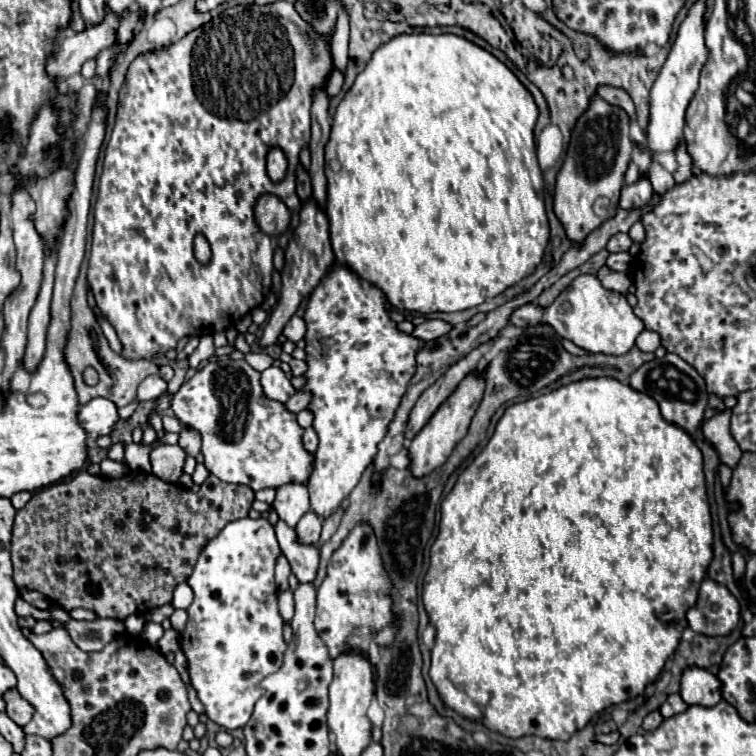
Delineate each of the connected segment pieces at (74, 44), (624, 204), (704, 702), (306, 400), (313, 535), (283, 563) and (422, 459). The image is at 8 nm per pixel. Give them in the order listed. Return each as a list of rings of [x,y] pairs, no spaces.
[[[106,8],[102,24],[86,24],[82,32],[74,32],[72,28],[60,32],[54,54],[46,64],[48,74],[56,82],[64,82],[68,76],[80,72],[88,58],[96,58],[100,50],[116,44],[114,32],[118,30],[118,20],[122,20],[122,16]]]
[[[640,178],[638,182],[622,188],[620,208],[624,208],[624,210],[640,210],[640,208],[646,208],[646,204],[648,204],[650,198],[652,198],[652,194],[654,194],[654,192],[652,192],[650,180]]]
[[[688,668],[682,676],[682,686],[680,686],[680,696],[684,698],[686,704],[698,704],[698,706],[714,706],[720,696],[720,682],[714,674],[710,674],[704,668]]]
[[[296,390],[296,394],[286,402],[286,408],[296,414],[296,412],[304,410],[304,408],[310,404],[310,400],[312,400],[310,392],[306,392],[306,390]]]
[[[308,512],[302,516],[302,520],[296,526],[296,536],[300,544],[316,544],[320,538],[320,518],[314,512]]]
[[[278,556],[278,564],[276,564],[276,584],[278,590],[288,590],[288,576],[290,576],[290,564],[286,560],[286,556]]]
[[[474,372],[468,374],[460,382],[460,386],[454,390],[454,394],[436,410],[436,414],[430,418],[430,422],[414,436],[414,440],[410,442],[410,448],[408,448],[410,472],[414,478],[422,478],[422,476],[430,474],[432,470],[440,468],[448,460],[448,456],[452,454],[458,440],[462,440],[462,436],[466,436],[470,420],[472,420],[472,416],[482,400],[482,394],[484,394],[482,376],[476,376]]]

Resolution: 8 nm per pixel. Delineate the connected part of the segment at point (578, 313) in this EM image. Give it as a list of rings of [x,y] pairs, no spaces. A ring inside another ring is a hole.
[[[592,274],[578,276],[550,306],[526,304],[512,312],[510,320],[516,326],[534,326],[534,324],[550,324],[562,338],[572,340],[576,346],[592,352],[592,354],[612,354],[624,356],[632,346],[636,336],[644,330],[644,322],[632,312],[632,306],[626,304],[626,298],[606,290],[600,280]]]

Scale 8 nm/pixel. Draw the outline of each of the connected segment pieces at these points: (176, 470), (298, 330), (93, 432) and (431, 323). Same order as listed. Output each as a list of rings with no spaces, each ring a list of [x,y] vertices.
[[[174,444],[174,446],[156,446],[150,452],[150,464],[152,464],[152,474],[158,476],[160,480],[166,480],[170,484],[178,482],[182,476],[182,466],[186,460],[186,452]]]
[[[292,316],[290,322],[284,326],[284,332],[282,332],[288,340],[292,342],[298,342],[304,338],[306,334],[306,322],[302,320],[302,316]]]
[[[94,398],[80,408],[78,420],[88,432],[88,438],[98,438],[112,432],[114,424],[118,422],[118,408],[112,400]]]
[[[426,320],[426,322],[422,322],[422,324],[418,324],[418,326],[414,328],[412,336],[418,338],[418,340],[428,342],[428,340],[436,340],[436,338],[444,336],[450,328],[452,328],[452,326],[446,324],[444,320]]]

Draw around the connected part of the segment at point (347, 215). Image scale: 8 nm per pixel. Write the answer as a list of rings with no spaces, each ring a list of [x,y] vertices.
[[[398,34],[382,44],[356,76],[354,86],[338,104],[332,134],[326,144],[326,178],[328,204],[326,216],[330,222],[330,240],[336,262],[352,270],[358,278],[368,280],[384,292],[388,302],[398,310],[432,314],[432,312],[460,312],[482,304],[486,298],[502,294],[506,288],[530,276],[542,262],[548,244],[548,218],[544,205],[544,180],[536,160],[534,124],[538,108],[532,94],[522,82],[490,52],[478,48],[466,38],[454,34]]]

